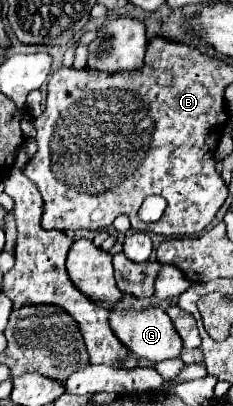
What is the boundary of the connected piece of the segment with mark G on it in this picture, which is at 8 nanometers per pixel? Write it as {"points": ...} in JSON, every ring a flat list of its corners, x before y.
{"points":[[150,306,142,310,118,310,112,308,108,314,108,322,112,332,126,344,130,352,134,352,140,358,148,358,152,362,162,362,168,358,176,358,182,350,182,340,178,338,178,332,174,330,168,314,162,306]]}

